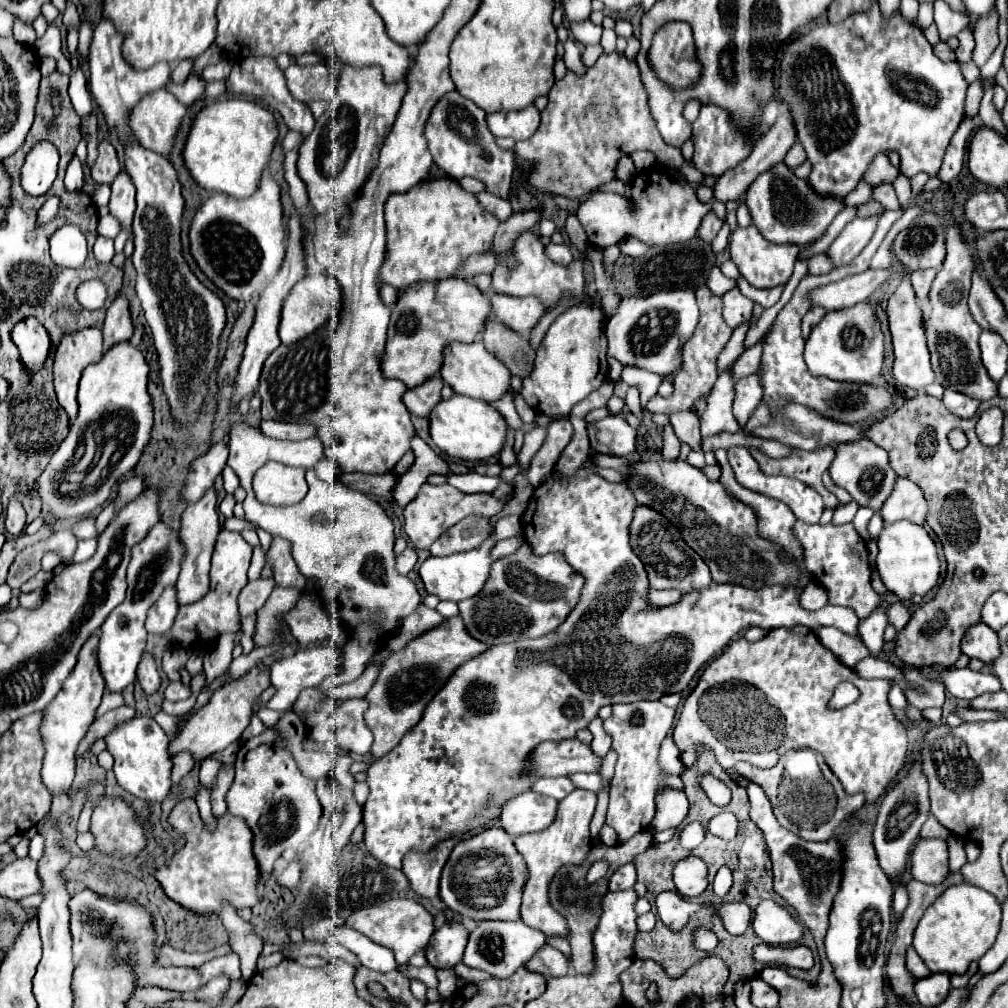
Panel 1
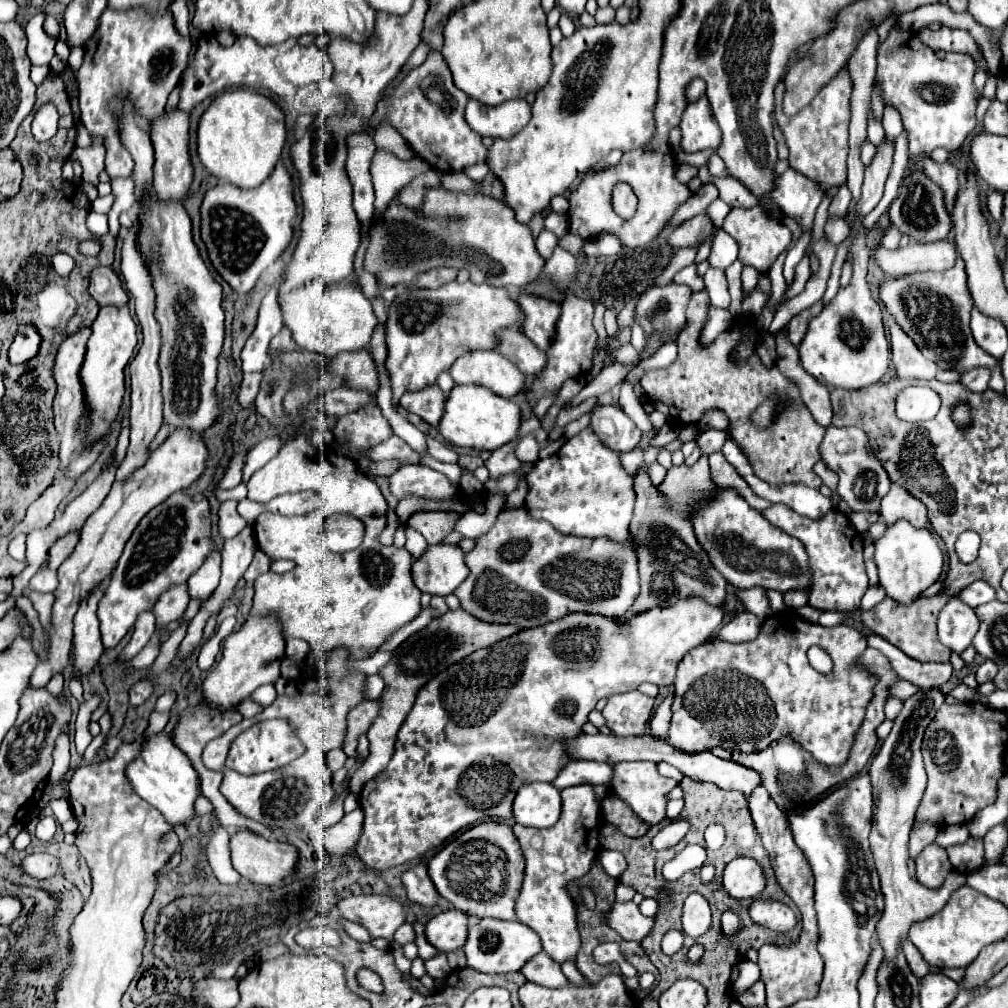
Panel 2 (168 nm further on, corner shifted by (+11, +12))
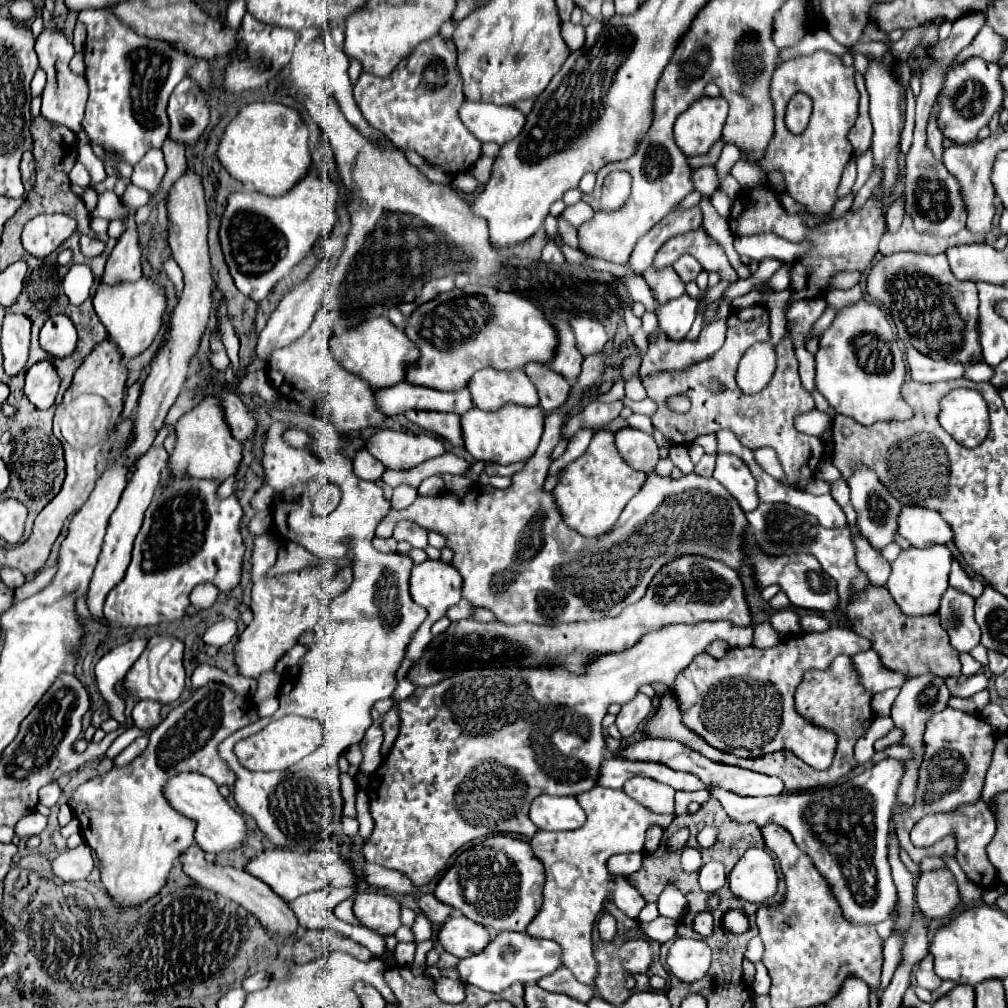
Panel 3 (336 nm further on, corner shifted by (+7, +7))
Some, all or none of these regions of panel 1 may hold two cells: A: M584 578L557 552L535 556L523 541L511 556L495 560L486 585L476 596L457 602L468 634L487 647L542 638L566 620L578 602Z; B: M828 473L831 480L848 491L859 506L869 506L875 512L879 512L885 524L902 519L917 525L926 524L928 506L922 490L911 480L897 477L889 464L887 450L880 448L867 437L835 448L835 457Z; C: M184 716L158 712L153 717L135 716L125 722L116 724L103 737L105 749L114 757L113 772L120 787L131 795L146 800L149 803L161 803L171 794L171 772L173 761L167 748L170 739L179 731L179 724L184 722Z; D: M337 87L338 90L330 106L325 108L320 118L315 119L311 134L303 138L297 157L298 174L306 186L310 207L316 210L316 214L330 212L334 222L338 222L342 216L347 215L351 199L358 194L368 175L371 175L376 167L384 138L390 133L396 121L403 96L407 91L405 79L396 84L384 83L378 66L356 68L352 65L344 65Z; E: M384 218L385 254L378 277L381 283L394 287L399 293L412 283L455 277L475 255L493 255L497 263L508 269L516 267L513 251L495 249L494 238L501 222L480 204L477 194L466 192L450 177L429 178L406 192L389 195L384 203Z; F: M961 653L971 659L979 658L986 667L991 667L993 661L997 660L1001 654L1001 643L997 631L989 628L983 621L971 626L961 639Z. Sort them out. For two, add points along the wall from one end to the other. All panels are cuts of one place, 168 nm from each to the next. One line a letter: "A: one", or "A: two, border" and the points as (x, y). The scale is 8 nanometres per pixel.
A: one
B: two, border (896, 476), (894, 487), (879, 511)
C: two, border (153, 717), (162, 728), (170, 738)
D: one
E: one
F: one

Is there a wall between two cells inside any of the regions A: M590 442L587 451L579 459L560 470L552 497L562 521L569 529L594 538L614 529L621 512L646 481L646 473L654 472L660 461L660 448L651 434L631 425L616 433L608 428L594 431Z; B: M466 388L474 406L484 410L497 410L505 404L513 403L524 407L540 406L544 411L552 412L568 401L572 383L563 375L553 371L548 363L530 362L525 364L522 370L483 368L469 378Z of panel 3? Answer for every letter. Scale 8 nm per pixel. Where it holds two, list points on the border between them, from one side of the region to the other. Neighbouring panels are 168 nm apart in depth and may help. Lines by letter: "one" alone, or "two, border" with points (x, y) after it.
A: two, border (614, 433), (613, 443), (618, 454), (631, 467), (642, 470), (645, 473)
B: two, border (522, 369), (536, 388), (539, 405)

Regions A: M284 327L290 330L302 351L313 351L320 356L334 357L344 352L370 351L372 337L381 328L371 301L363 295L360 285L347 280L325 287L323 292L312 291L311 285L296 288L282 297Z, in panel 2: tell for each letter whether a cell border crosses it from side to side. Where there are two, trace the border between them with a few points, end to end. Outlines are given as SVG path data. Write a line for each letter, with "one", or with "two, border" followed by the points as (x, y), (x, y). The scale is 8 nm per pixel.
A: one

